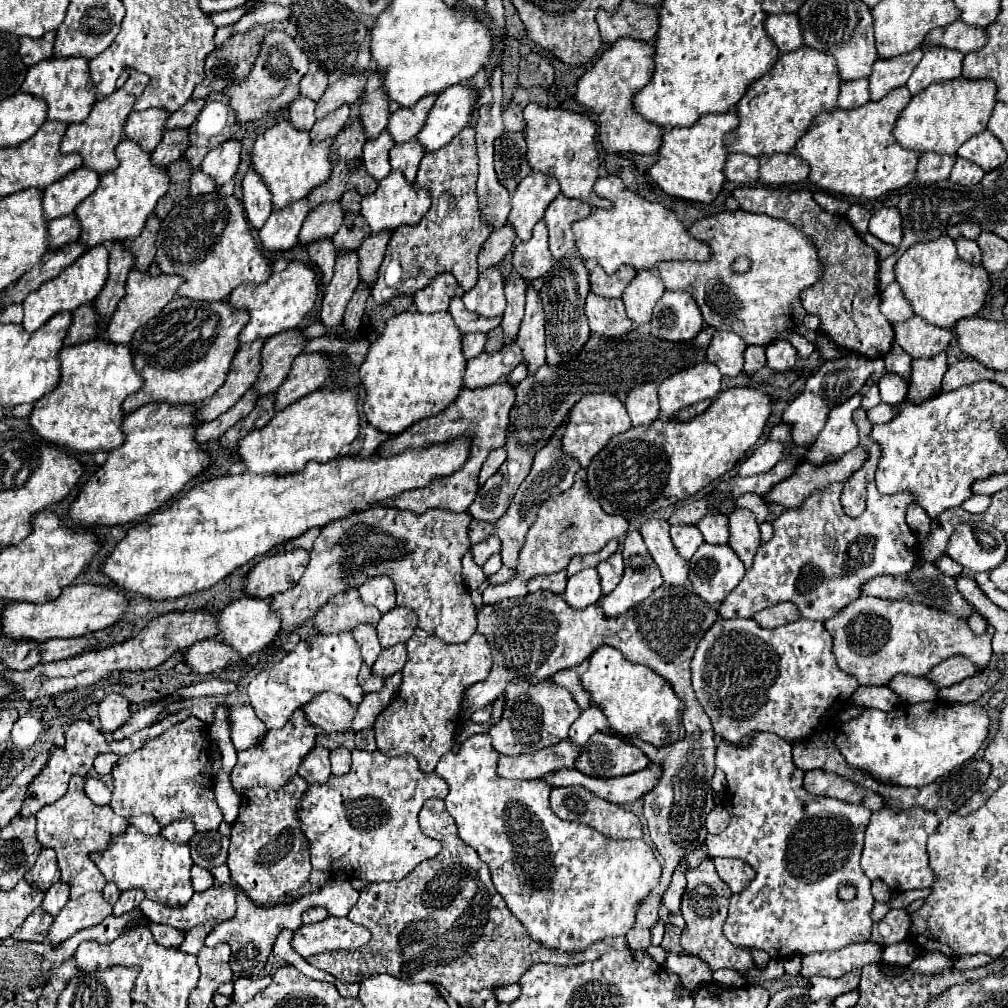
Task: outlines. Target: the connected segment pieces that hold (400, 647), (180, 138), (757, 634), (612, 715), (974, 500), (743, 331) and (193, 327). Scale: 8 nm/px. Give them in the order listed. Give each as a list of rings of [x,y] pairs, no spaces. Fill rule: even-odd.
[[[395,644],[393,648],[387,648],[379,654],[379,658],[371,670],[373,670],[373,674],[377,674],[379,678],[385,680],[385,678],[401,672],[405,666],[405,660],[407,660],[405,644]]]
[[[183,128],[167,130],[163,134],[161,144],[151,152],[151,162],[159,168],[165,168],[165,166],[169,166],[171,162],[175,162],[183,156],[187,144],[189,144],[187,130],[183,130]]]
[[[719,618],[701,638],[691,660],[691,684],[699,704],[711,718],[719,738],[739,742],[751,732],[775,732],[789,742],[805,740],[813,728],[849,706],[849,696],[859,686],[857,678],[839,670],[831,652],[831,634],[821,622],[801,618],[773,630],[761,628],[755,620]]]
[[[601,646],[589,656],[589,668],[581,676],[581,686],[583,686],[585,692],[589,692],[591,704],[597,706],[605,714],[611,732],[615,736],[623,738],[623,740],[639,738],[639,740],[645,740],[653,746],[667,746],[667,744],[671,744],[675,740],[681,740],[685,736],[685,728],[683,728],[683,722],[681,722],[683,702],[675,696],[673,688],[661,676],[657,676],[651,668],[647,668],[643,664],[629,662],[617,648]]]
[[[971,496],[969,500],[965,500],[961,506],[963,510],[967,512],[973,512],[973,514],[979,514],[979,512],[985,512],[989,508],[989,502],[991,502],[991,496]]]
[[[743,210],[719,212],[713,216],[705,216],[697,222],[693,222],[693,226],[689,226],[687,232],[695,240],[703,240],[711,248],[711,258],[707,262],[661,262],[661,266],[657,266],[657,274],[661,276],[667,290],[673,290],[673,292],[685,290],[685,292],[693,294],[693,298],[697,300],[697,304],[703,312],[703,318],[709,326],[713,326],[717,330],[733,330],[747,344],[765,344],[767,346],[775,340],[777,332],[793,330],[793,332],[801,332],[811,344],[817,346],[815,332],[809,332],[801,326],[801,320],[807,312],[799,304],[799,292],[809,288],[811,284],[815,284],[821,278],[819,258],[817,258],[813,242],[807,236],[803,236],[789,222],[775,220],[767,214],[753,214],[753,212],[743,212]],[[737,256],[747,256],[751,262],[749,270],[743,274],[737,274],[731,270],[731,262]]]
[[[173,298],[157,318],[137,328],[129,348],[133,352],[135,370],[141,370],[143,388],[123,402],[125,414],[143,404],[199,404],[211,398],[223,384],[231,366],[231,358],[239,348],[237,336],[249,316],[243,310],[233,310],[227,302],[199,302],[189,298]]]

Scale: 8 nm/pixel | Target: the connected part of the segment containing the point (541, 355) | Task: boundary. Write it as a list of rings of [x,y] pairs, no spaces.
[[[537,288],[527,290],[525,316],[515,344],[521,346],[523,364],[527,366],[529,374],[535,374],[545,364],[545,318]]]

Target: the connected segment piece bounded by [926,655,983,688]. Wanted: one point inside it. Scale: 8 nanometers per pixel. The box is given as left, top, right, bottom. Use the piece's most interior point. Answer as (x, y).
(954, 669)

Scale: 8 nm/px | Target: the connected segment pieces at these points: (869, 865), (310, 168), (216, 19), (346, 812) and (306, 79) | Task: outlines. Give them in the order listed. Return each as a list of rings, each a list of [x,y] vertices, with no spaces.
[[[911,808],[911,810],[899,812],[899,814],[889,812],[889,810],[873,812],[871,814],[871,822],[867,826],[867,832],[865,832],[865,848],[863,848],[863,856],[861,856],[863,872],[871,880],[885,882],[893,892],[905,892],[905,890],[913,890],[913,888],[929,888],[931,882],[933,882],[933,872],[929,868],[925,842],[935,832],[937,824],[939,824],[937,814],[935,812],[927,812],[923,808]]]
[[[283,120],[273,128],[267,128],[265,134],[257,136],[253,152],[251,152],[251,168],[261,176],[265,186],[271,192],[271,208],[283,210],[285,206],[305,198],[313,188],[323,184],[331,174],[331,160],[329,160],[329,146],[331,138],[319,144],[309,140],[307,132],[295,130],[291,122]]]
[[[235,8],[235,10],[227,10],[227,12],[213,12],[213,14],[209,14],[209,20],[215,26],[227,26],[233,20],[239,20],[243,14],[245,14],[243,8]]]
[[[353,750],[353,764],[345,776],[331,776],[323,786],[309,786],[301,800],[301,828],[311,842],[311,864],[313,868],[329,874],[343,872],[349,880],[389,882],[405,878],[423,860],[435,858],[441,852],[441,842],[425,836],[419,828],[417,814],[425,800],[445,798],[447,784],[437,774],[423,774],[417,760],[411,754],[385,756],[379,750],[363,752]]]
[[[309,72],[303,76],[299,88],[301,88],[301,96],[317,102],[317,98],[321,98],[327,88],[327,74],[325,72],[315,72],[315,74]]]

